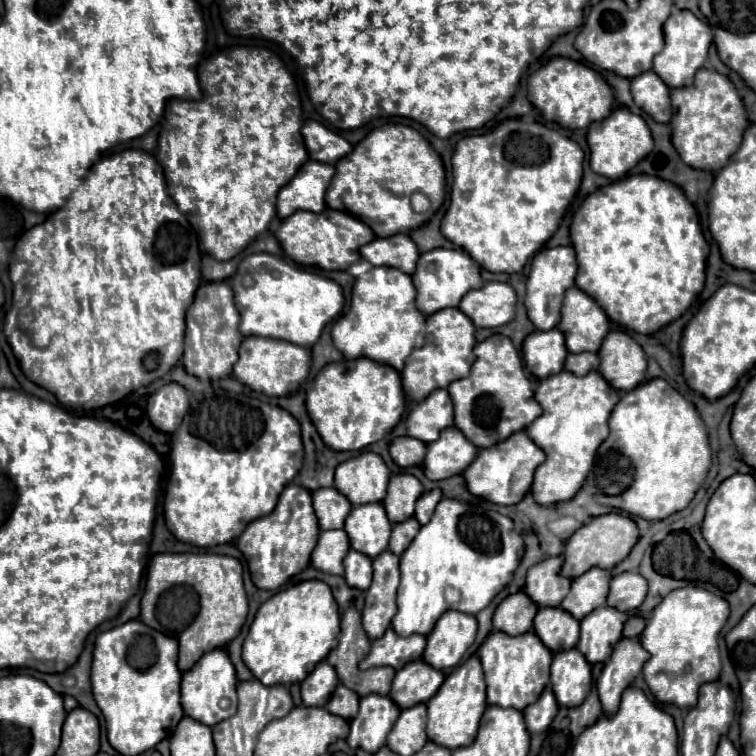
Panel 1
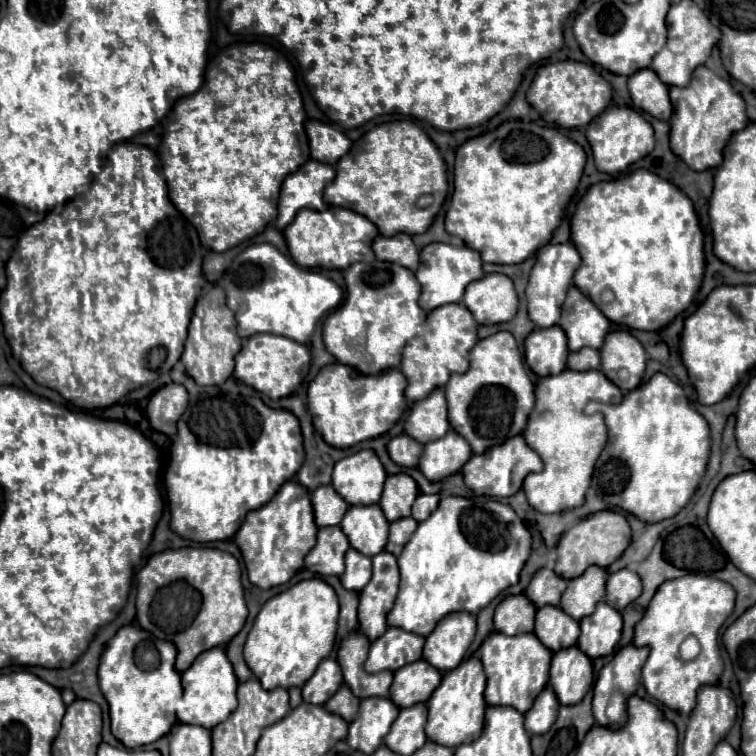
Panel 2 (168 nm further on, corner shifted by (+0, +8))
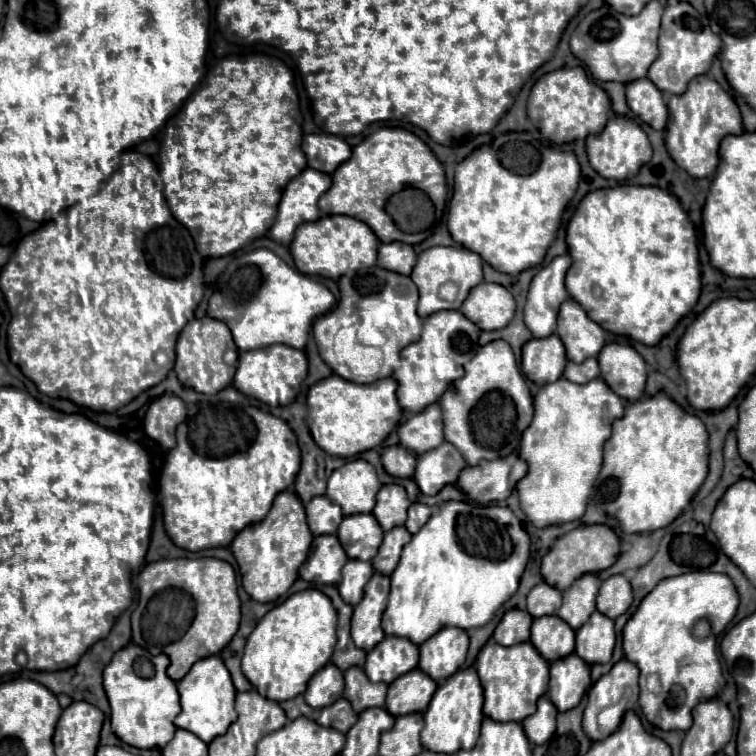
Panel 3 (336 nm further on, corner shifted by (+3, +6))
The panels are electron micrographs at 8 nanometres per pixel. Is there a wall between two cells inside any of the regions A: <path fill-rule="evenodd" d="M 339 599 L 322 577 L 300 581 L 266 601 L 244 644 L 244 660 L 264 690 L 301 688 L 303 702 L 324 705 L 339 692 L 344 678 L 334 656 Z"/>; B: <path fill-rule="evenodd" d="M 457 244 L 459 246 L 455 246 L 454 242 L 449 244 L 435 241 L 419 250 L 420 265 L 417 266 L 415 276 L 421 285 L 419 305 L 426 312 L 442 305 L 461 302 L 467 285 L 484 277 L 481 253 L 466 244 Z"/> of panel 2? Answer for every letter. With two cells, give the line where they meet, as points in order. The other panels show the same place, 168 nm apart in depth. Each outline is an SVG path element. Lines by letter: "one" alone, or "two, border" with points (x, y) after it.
A: two, border (333, 655), (331, 654), (324, 658), (301, 687)
B: one

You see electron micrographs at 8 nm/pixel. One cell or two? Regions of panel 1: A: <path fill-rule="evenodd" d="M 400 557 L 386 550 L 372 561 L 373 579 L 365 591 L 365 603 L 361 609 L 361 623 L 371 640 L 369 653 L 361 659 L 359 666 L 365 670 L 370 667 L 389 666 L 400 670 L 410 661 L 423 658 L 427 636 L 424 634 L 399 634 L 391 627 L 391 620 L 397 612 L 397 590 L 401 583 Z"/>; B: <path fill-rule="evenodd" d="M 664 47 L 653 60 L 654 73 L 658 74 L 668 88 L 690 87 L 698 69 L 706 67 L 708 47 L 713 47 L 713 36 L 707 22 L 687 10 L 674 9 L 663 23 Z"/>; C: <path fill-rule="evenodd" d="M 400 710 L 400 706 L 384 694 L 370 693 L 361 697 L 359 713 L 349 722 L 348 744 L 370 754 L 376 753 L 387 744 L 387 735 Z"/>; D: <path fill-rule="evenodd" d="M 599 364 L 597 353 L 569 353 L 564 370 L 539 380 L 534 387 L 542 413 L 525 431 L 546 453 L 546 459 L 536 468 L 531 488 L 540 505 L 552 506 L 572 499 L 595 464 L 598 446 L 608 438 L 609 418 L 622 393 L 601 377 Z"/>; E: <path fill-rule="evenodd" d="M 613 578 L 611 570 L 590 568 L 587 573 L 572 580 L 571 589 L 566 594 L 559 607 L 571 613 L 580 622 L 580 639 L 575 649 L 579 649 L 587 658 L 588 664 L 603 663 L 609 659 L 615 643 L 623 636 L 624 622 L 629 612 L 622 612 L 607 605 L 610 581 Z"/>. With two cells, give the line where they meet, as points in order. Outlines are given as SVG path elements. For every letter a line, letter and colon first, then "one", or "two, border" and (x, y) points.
A: two, border (390, 626), (379, 636), (371, 640)
B: one
C: one
D: two, border (564, 370), (567, 369), (578, 375), (597, 370)
E: two, border (606, 604), (594, 608), (578, 621)

